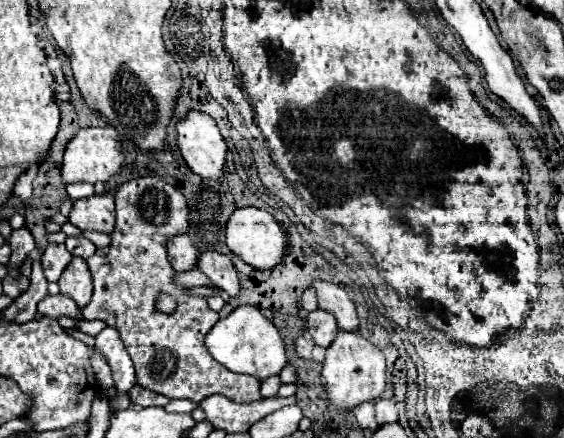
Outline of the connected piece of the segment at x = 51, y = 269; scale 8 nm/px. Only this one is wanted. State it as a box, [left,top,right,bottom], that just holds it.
[42,245,72,283]

